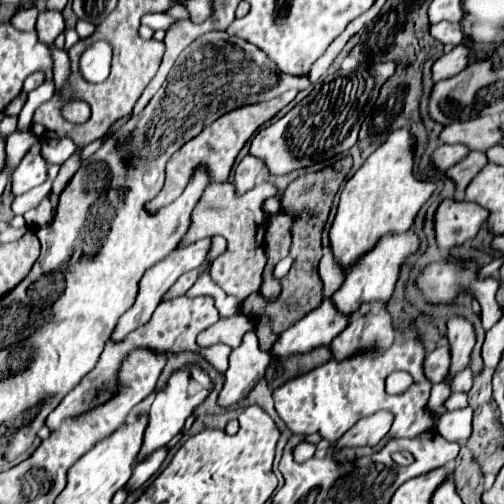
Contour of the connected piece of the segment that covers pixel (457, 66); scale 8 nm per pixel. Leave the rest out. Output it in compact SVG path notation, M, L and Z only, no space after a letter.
M461 44L455 46L449 54L443 54L435 64L433 64L433 80L445 80L455 74L459 74L463 68L467 68L467 62L471 58L471 48Z

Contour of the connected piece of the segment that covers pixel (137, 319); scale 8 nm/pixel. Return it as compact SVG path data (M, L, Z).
M205 238L205 240L197 240L197 242L191 242L191 244L181 244L175 252L169 252L163 260L157 262L157 268L149 268L139 284L139 294L137 294L137 300L135 304L121 316L121 320L117 322L117 332L113 332L113 340L115 342L121 342L123 336L127 336L129 332L133 332L135 328L147 324L155 312L155 308L159 306L161 302L161 296L171 288L171 284L181 276L185 274L187 270L193 270L193 268L199 268L205 264L207 260L207 254L211 250L211 238Z

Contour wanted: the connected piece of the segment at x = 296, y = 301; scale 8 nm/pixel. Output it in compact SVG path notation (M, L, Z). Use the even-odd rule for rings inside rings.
M347 156L347 158L343 158L331 166L325 166L319 172L303 174L287 186L287 190L281 198L283 210L295 212L295 232L293 232L293 246L291 246L291 256L295 258L295 264L293 264L291 272L281 280L283 290L281 290L279 300L267 302L261 294L253 294L245 300L245 310L243 310L245 314L249 314L253 318L259 316L261 312L267 312L273 318L273 332L275 334L281 334L283 330L287 330L289 326L293 326L305 314L309 314L313 308L319 306L319 300L323 294L323 284L321 284L319 274L317 274L317 266L319 266L319 260L323 256L321 234L323 234L323 228L325 228L325 222L329 216L333 198L335 198L341 182L343 182L343 178L347 176L349 168L351 168L351 158Z

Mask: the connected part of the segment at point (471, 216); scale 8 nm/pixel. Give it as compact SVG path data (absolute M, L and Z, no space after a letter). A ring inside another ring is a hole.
M443 200L435 214L435 234L439 248L451 250L453 246L473 240L487 216L489 212L479 204Z

